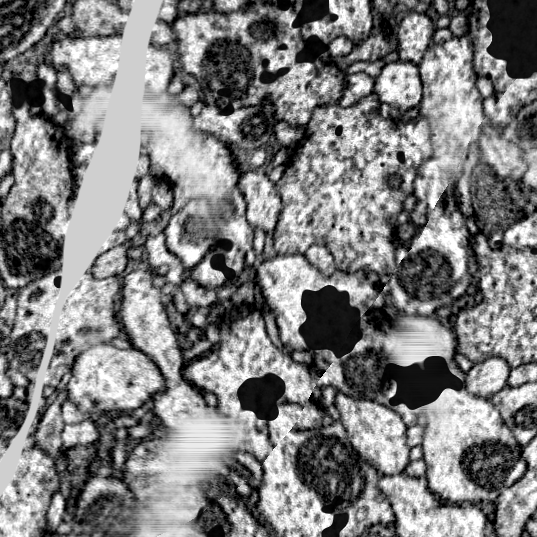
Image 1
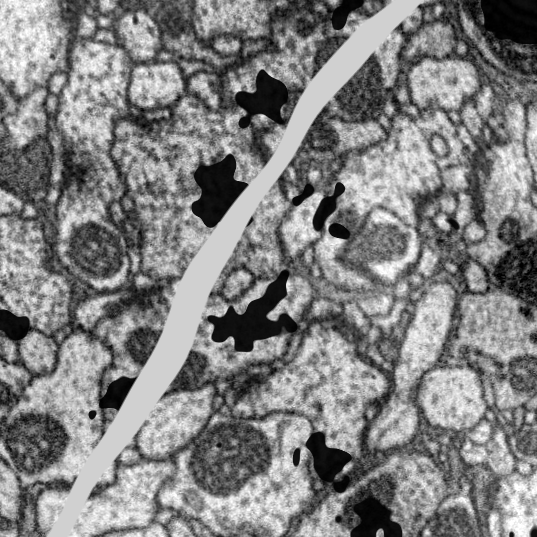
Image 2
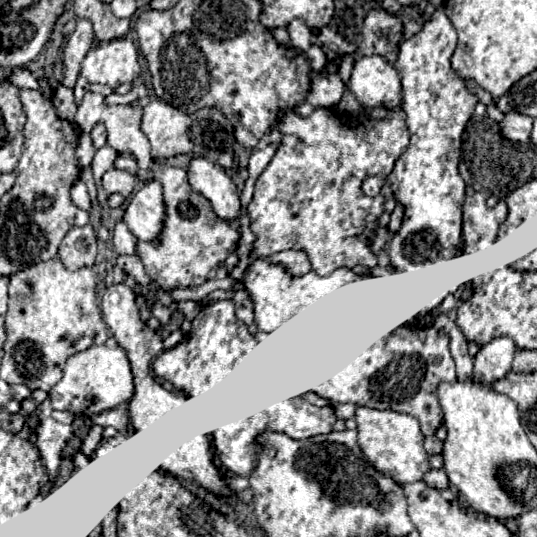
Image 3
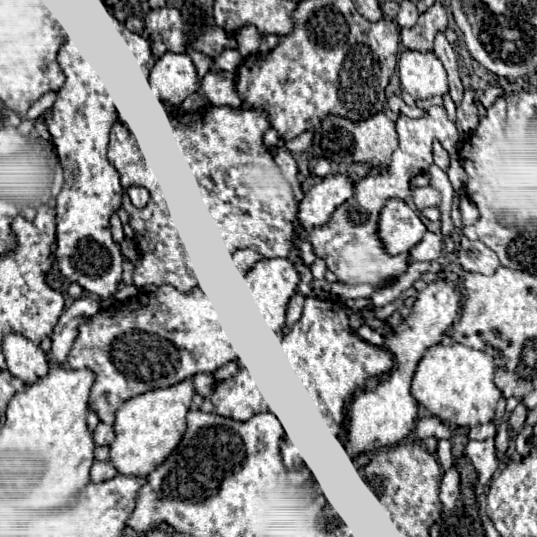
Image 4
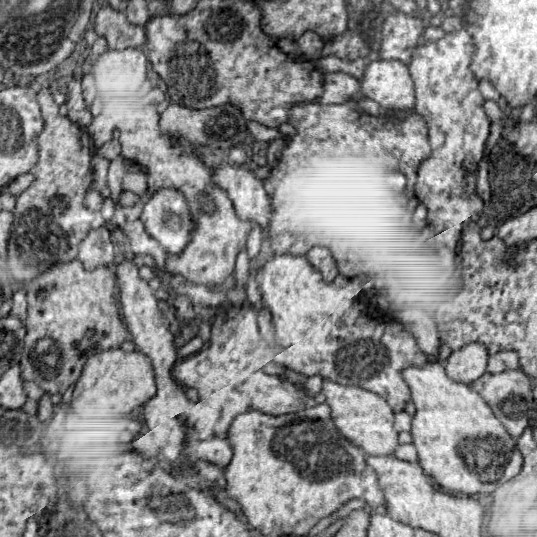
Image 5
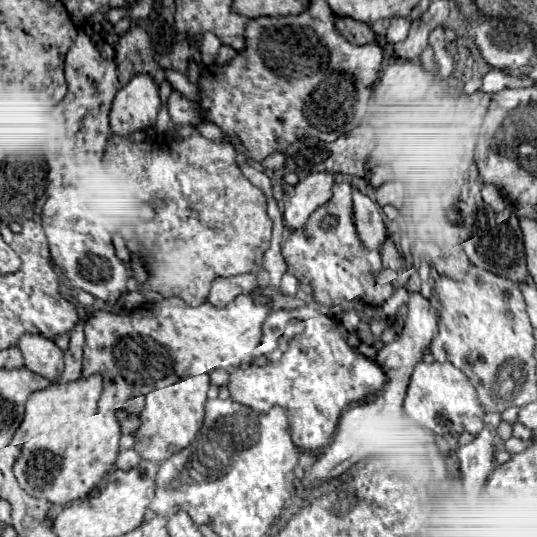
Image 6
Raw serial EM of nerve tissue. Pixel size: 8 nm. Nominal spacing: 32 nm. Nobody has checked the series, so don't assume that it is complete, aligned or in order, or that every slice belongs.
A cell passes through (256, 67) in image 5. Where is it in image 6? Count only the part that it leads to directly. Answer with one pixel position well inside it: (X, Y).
(306, 83)

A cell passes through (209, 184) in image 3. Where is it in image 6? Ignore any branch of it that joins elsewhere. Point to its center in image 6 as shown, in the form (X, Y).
(308, 196)

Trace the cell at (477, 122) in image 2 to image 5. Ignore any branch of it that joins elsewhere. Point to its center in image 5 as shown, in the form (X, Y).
(89, 93)

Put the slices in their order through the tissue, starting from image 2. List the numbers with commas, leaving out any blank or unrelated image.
2, 1, 5, 4, 3, 6

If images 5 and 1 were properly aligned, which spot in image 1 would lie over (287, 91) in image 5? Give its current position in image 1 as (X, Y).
(316, 94)

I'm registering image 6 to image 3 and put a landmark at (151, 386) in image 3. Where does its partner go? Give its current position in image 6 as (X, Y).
(386, 398)

